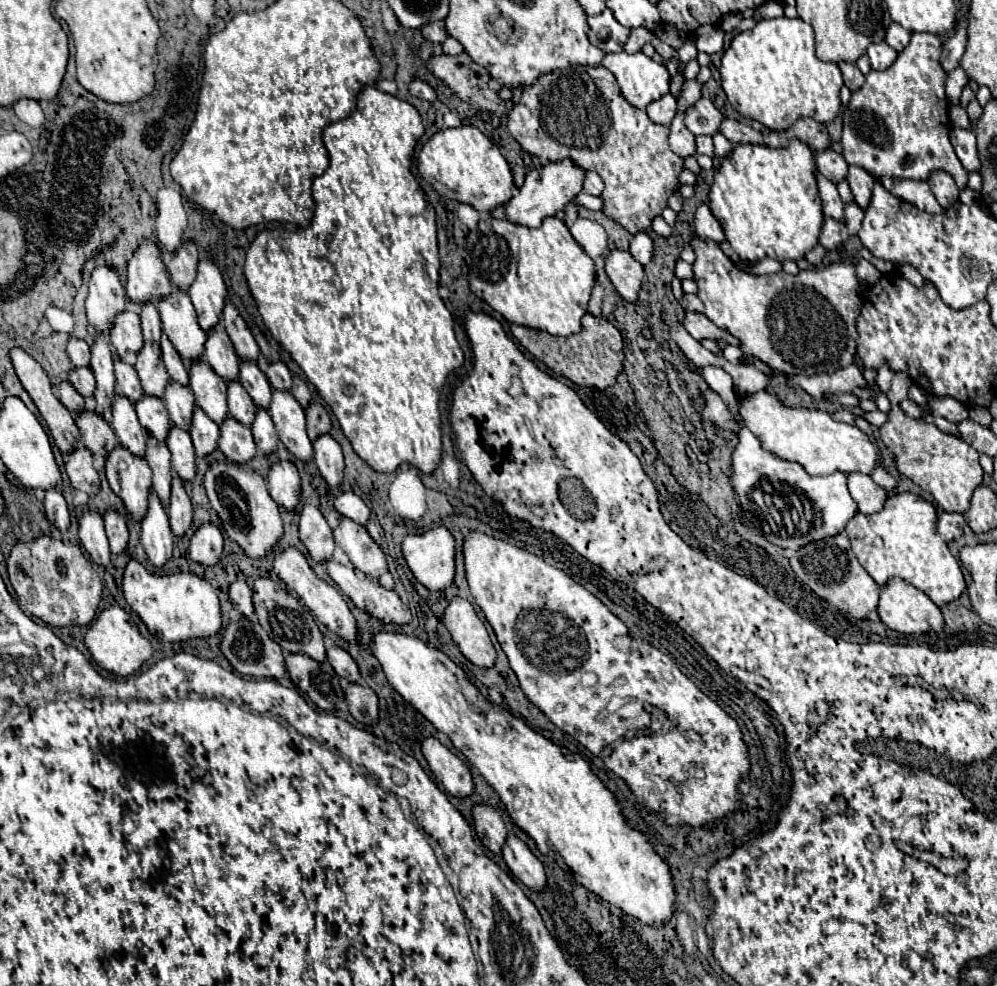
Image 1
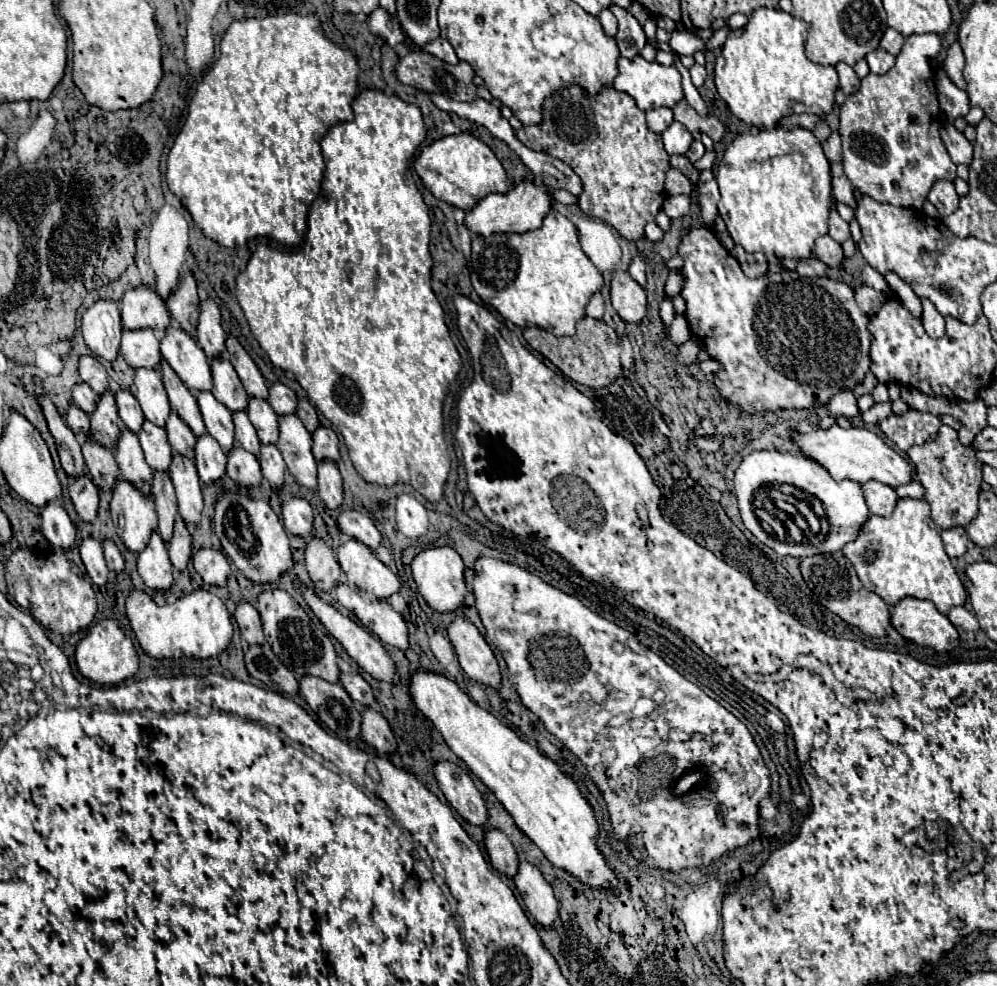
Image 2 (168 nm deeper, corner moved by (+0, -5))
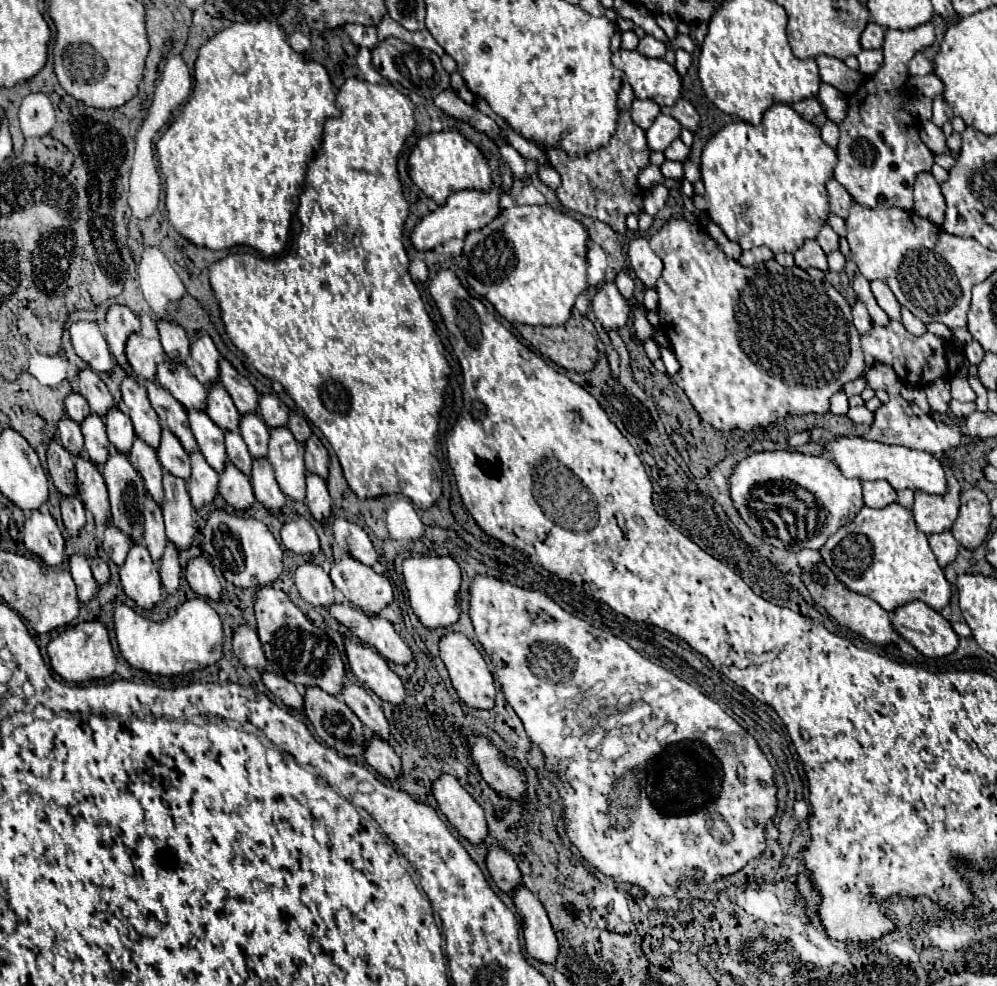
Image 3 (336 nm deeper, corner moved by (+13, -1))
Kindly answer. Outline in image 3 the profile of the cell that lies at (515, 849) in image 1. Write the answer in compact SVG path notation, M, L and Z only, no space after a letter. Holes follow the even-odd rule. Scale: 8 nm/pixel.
M518 884L510 892L510 898L522 918L522 934L528 954L542 962L554 962L558 956L558 942L540 898L524 884Z

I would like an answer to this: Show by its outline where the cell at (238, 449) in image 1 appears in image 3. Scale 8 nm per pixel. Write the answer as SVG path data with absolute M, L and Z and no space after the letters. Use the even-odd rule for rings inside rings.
M226 460L226 466L220 472L218 492L232 508L248 508L256 502L250 478L244 472L240 472L230 460Z

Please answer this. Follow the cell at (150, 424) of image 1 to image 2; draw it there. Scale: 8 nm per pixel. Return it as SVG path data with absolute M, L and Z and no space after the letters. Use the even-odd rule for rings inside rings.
M145 420L141 432L137 434L141 448L145 452L145 460L151 466L153 472L167 472L169 464L173 460L173 452L169 448L167 436L163 428L157 428L155 424L149 424L149 420Z

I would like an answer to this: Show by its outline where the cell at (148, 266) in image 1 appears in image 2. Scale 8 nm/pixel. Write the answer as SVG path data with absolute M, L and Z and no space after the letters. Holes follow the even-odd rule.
M149 286L131 288L121 300L121 324L125 330L165 330L171 318L165 302Z

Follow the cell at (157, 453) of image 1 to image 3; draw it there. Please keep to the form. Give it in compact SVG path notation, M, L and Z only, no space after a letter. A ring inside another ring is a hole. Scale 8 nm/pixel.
M146 496L144 502L144 544L150 550L154 562L158 562L160 556L164 554L166 534L164 534L162 508L152 500L152 496Z

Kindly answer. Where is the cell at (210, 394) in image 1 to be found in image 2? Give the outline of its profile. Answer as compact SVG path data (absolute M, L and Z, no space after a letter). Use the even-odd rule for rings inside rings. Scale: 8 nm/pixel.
M197 392L195 396L197 396L199 410L203 414L207 434L213 436L223 448L223 452L227 454L235 446L235 436L233 436L235 430L233 430L231 412L221 402L217 402L211 392Z

